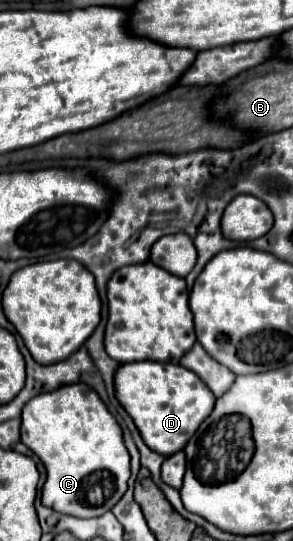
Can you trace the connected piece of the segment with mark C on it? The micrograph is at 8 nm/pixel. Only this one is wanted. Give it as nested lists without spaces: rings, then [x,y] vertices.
[[[68,384],[28,400],[22,410],[20,440],[42,460],[48,472],[42,486],[42,506],[74,518],[98,518],[124,496],[130,478],[130,454],[118,422],[90,386]]]

